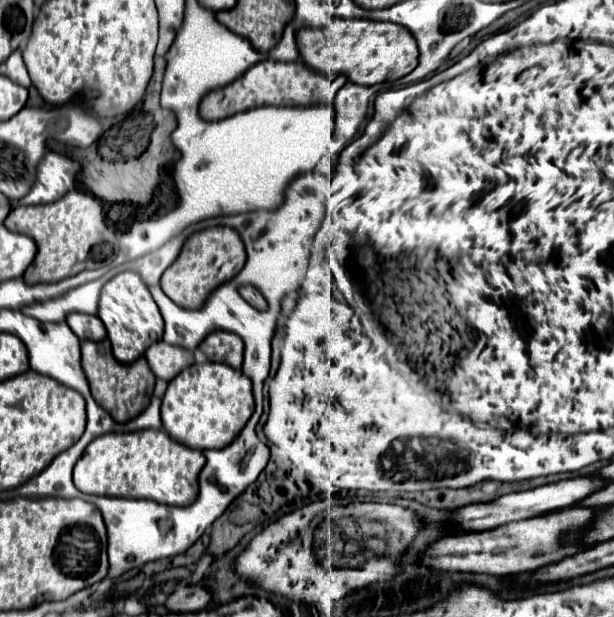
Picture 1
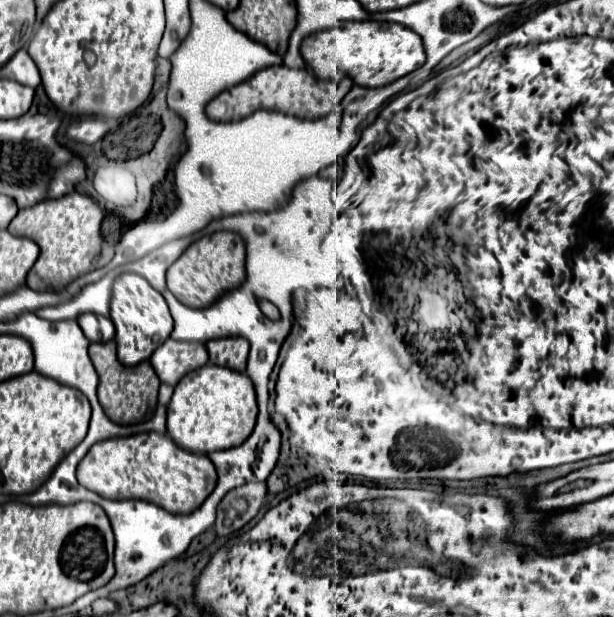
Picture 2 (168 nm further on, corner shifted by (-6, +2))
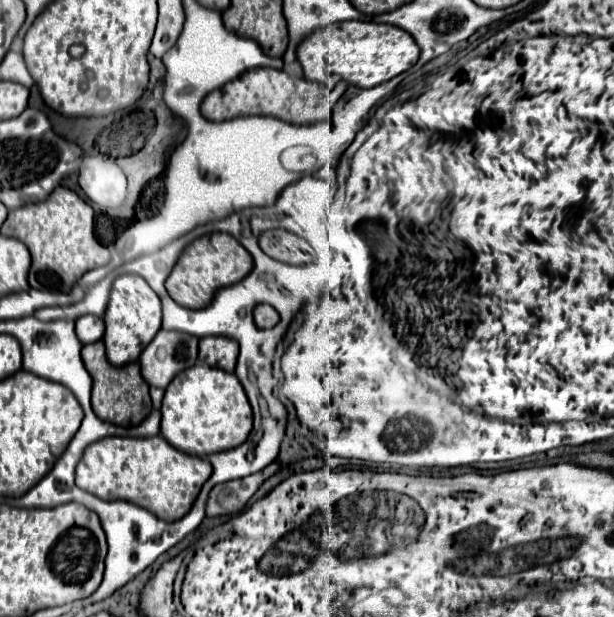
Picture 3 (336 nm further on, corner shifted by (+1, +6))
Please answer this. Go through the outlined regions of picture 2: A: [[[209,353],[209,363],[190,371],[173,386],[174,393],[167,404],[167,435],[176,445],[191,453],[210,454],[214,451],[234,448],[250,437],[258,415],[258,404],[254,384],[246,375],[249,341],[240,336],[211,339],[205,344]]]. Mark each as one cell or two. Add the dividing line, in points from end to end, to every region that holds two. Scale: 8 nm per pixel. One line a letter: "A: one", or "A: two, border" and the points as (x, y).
A: two, border (209, 363), (226, 366), (243, 372)

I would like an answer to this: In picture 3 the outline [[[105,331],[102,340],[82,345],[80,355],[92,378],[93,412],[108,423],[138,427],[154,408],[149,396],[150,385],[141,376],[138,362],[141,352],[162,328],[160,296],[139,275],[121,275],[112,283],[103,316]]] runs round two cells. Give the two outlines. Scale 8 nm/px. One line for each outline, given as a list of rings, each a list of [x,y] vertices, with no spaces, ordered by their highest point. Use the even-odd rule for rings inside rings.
[[[121,275],[112,283],[110,297],[103,316],[103,343],[109,363],[116,366],[138,362],[141,352],[162,328],[160,296],[139,275]]]
[[[103,340],[82,345],[80,355],[85,369],[92,378],[93,390],[90,402],[97,417],[121,427],[138,427],[154,410],[149,396],[150,385],[141,376],[139,362],[129,362],[122,366],[112,365],[106,356]]]

